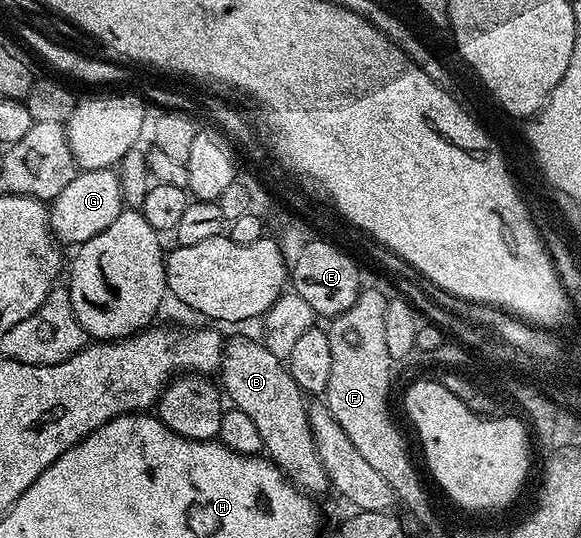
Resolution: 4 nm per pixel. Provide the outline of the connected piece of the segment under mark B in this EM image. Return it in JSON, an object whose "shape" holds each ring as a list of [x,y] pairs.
{"shape":[[[229,339],[220,358],[218,376],[231,407],[242,410],[242,414],[247,414],[254,426],[258,426],[267,459],[278,465],[301,492],[317,494],[329,491],[330,481],[316,453],[316,443],[310,430],[309,407],[304,404],[305,393],[301,392],[288,373],[285,361],[270,354],[270,350],[259,339]]]}

